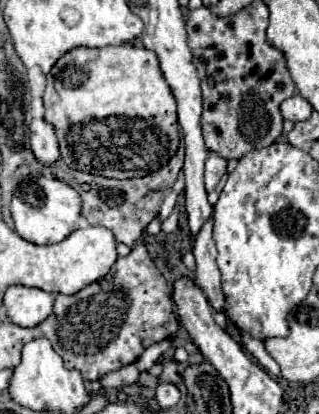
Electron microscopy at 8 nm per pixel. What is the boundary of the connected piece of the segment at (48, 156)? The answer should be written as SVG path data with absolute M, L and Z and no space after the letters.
M34 119L30 123L30 147L32 153L36 155L36 159L40 163L54 163L56 159L60 159L60 151L58 151L58 141L56 141L56 131L54 127L44 121L44 119Z

